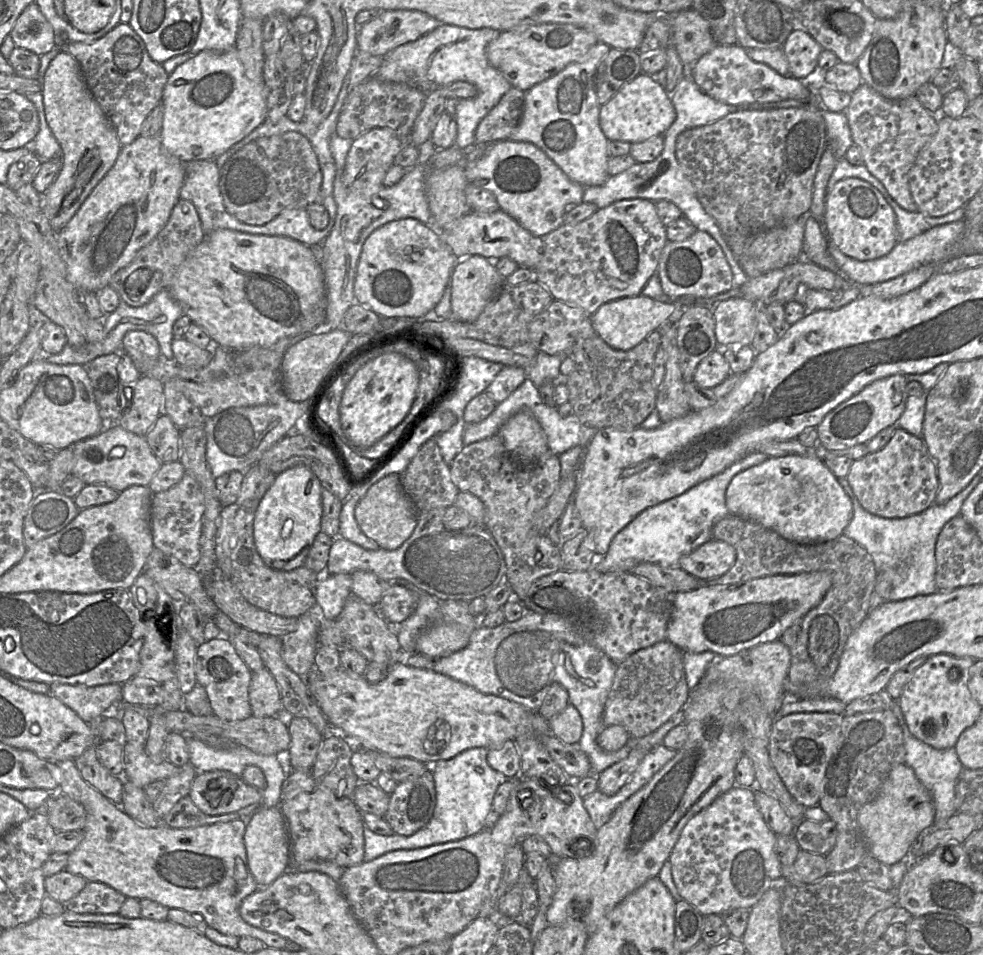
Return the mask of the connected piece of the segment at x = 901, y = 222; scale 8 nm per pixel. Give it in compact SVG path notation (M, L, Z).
M882 195L894 210L897 242L912 239L925 231L944 224L964 219L964 208L959 208L941 217L931 217L921 212L909 212L901 208L890 195Z

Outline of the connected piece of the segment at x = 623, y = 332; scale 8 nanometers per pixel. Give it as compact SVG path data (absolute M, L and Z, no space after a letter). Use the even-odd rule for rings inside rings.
M638 295L603 304L591 315L591 322L596 333L609 346L616 350L627 351L667 322L680 320L684 310L677 310L677 308L675 304L663 303L644 295Z

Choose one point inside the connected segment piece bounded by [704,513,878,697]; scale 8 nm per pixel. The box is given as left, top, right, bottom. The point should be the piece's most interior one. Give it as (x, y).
(816, 642)

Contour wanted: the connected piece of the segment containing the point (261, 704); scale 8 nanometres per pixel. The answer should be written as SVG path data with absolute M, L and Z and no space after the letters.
M265 667L252 673L249 686L249 703L252 715L255 717L282 716L279 687Z

